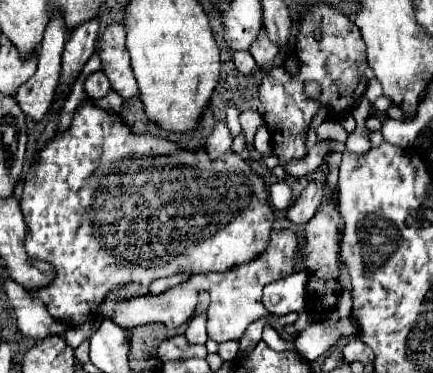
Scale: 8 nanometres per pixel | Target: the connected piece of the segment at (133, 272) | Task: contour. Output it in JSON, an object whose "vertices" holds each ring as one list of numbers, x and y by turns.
{"vertices":[[83,100,75,110,71,126,63,134,55,136,33,158,31,168,29,168,25,182,23,182,21,206,23,206,25,224,27,224,27,236,25,236,27,256,31,260,43,260,43,262,51,264,53,272,55,272,55,278,51,284,35,288,35,290,27,290,27,292,33,298,39,298,47,306,49,314,67,326,81,326,89,320,95,320,101,310,101,304,105,302,109,292,115,288,121,288,127,284,147,284,149,286,151,282,155,282,159,278,167,278,173,274,185,274,185,272,193,274,193,276,203,274,203,272,223,272,233,266,251,262,253,258,263,254,267,240,271,238,271,230,273,230,273,222,275,222,275,212,269,204,269,192,267,192,263,178,257,176,251,170,251,166,233,150,225,152,223,158,213,160,205,148,183,150,183,148,179,148,179,144,175,144,167,138,157,138,155,134,135,134,131,130,131,126,127,122,123,122,123,118,119,114,97,108,91,100]]}

